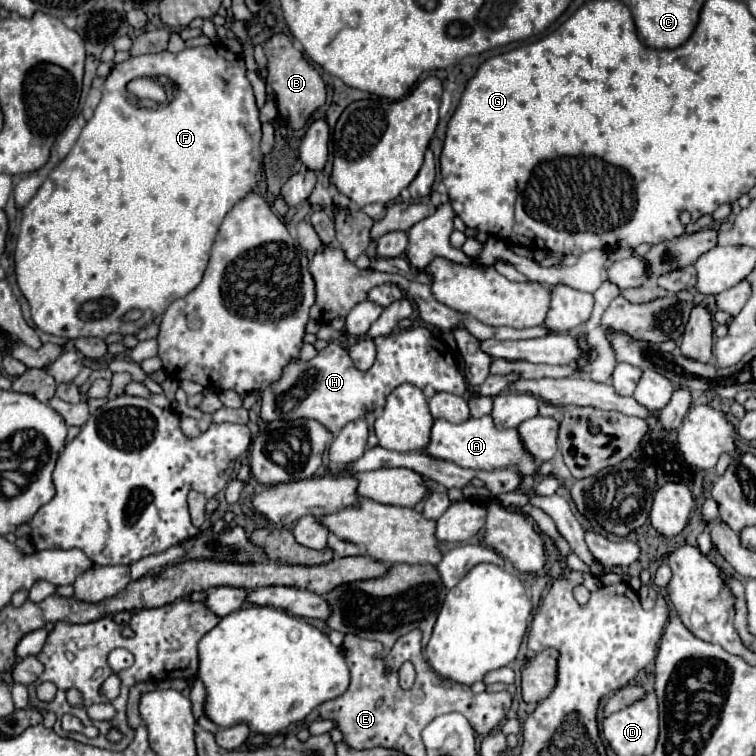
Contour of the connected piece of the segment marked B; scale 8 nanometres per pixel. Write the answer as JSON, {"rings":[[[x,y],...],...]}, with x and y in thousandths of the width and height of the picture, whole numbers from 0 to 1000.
{"rings":[[[373,44],[360,46],[349,57],[349,67],[352,67],[352,78],[354,78],[352,112],[365,123],[368,149],[376,157],[381,157],[381,165],[386,171],[394,173],[405,165],[410,152],[431,136],[431,112],[426,107],[426,102],[421,99],[421,94],[415,94],[415,89],[402,78],[402,73],[386,62],[386,54],[378,46],[373,46]]]}

